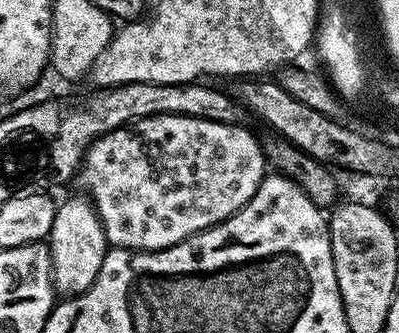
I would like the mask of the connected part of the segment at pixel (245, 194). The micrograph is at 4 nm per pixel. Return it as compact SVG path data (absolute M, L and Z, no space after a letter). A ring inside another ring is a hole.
M159 113L151 117L142 117L133 120L124 128L115 129L95 141L88 147L86 157L81 166L81 178L83 185L89 194L91 204L99 212L99 218L103 221L103 230L107 233L108 246L116 249L133 249L142 251L144 249L164 249L173 247L181 243L186 237L192 237L194 233L199 233L203 229L212 229L215 225L220 225L227 217L231 217L244 205L257 191L257 187L262 183L265 176L265 158L260 138L254 137L249 128L243 125L227 125L225 122L210 121L207 118L187 117L184 114Z

